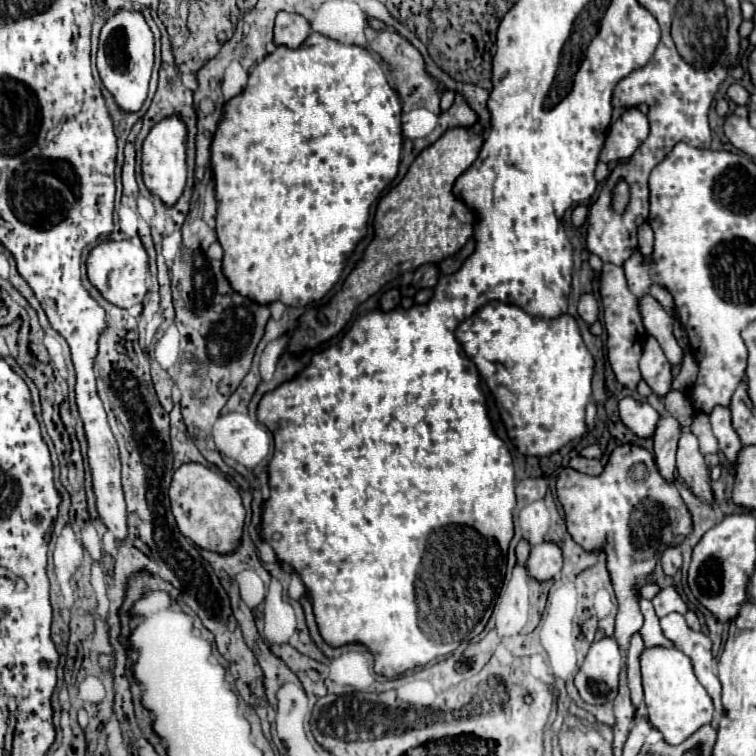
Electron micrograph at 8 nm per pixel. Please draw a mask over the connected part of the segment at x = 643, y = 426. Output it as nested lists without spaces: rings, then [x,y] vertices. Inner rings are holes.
[[[626,396],[620,400],[618,406],[620,420],[638,436],[638,438],[652,438],[656,426],[660,422],[660,414],[646,402],[636,396]]]

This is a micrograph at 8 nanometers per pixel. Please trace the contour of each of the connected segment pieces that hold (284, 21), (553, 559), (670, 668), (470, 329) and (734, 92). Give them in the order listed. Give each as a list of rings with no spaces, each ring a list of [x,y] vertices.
[[[278,12],[274,26],[274,44],[298,48],[310,32],[310,22],[304,16],[292,12]]]
[[[542,542],[532,546],[530,558],[526,562],[530,576],[536,580],[556,578],[562,570],[562,550],[554,542]]]
[[[648,648],[642,654],[642,684],[644,700],[648,706],[648,720],[656,726],[668,744],[682,744],[698,728],[712,722],[714,704],[694,676],[692,660],[676,648]]]
[[[490,302],[458,326],[456,338],[462,344],[466,356],[476,364],[490,392],[494,394],[508,436],[512,438],[520,454],[544,458],[558,452],[562,446],[586,432],[586,404],[592,394],[594,358],[586,348],[580,336],[578,322],[572,314],[544,320],[530,316],[518,306]]]
[[[732,84],[732,86],[728,88],[728,96],[730,96],[730,100],[736,102],[736,104],[748,104],[748,100],[750,100],[750,92],[744,90],[744,88],[740,88],[738,84]]]

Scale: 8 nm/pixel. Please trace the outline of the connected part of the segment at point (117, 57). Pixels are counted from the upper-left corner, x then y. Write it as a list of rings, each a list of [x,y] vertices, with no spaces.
[[[118,10],[100,32],[96,66],[102,84],[114,94],[116,104],[126,112],[138,112],[148,96],[148,82],[154,68],[154,34],[138,10]]]

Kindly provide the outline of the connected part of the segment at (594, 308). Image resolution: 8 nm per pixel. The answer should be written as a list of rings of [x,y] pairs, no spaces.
[[[582,294],[580,302],[578,302],[578,312],[580,316],[588,322],[594,324],[598,318],[598,300],[594,298],[594,294]]]

